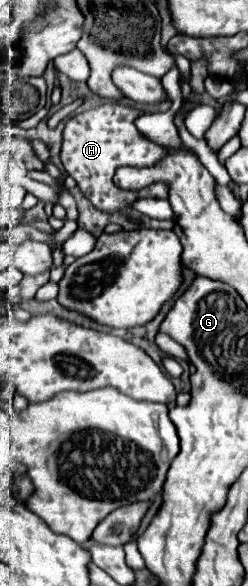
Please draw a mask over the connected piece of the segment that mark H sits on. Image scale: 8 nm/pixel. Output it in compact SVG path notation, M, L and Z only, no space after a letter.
M101 104L93 110L75 114L63 128L61 162L69 176L75 178L81 194L101 212L113 214L129 210L141 198L167 198L167 186L161 182L137 192L125 192L113 184L113 174L119 166L153 166L163 156L163 150L155 142L145 140L135 128L133 120L137 116L139 112L127 106Z

